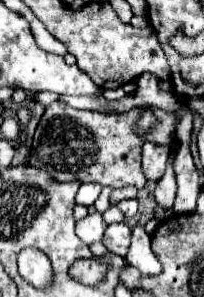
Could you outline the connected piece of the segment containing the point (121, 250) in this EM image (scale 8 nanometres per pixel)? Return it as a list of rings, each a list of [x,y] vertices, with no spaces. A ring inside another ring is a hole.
[[[114,223],[108,225],[102,237],[102,243],[106,245],[106,249],[114,255],[126,257],[128,247],[130,247],[130,227],[126,223]]]

